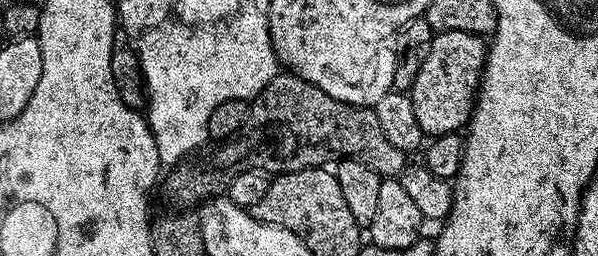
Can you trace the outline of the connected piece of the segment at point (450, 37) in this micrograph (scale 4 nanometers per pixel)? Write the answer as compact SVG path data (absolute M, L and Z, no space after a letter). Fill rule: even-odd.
M451 29L438 31L429 41L429 47L425 50L425 56L421 59L421 65L407 92L410 106L413 107L415 122L419 122L422 133L426 137L447 136L456 133L458 131L456 128L460 124L462 127L463 112L461 116L461 108L453 97L453 91L457 88L456 82L453 81L453 71L456 70L461 56L473 56L477 51L478 53L482 51L483 44L480 44L473 35L472 31Z

